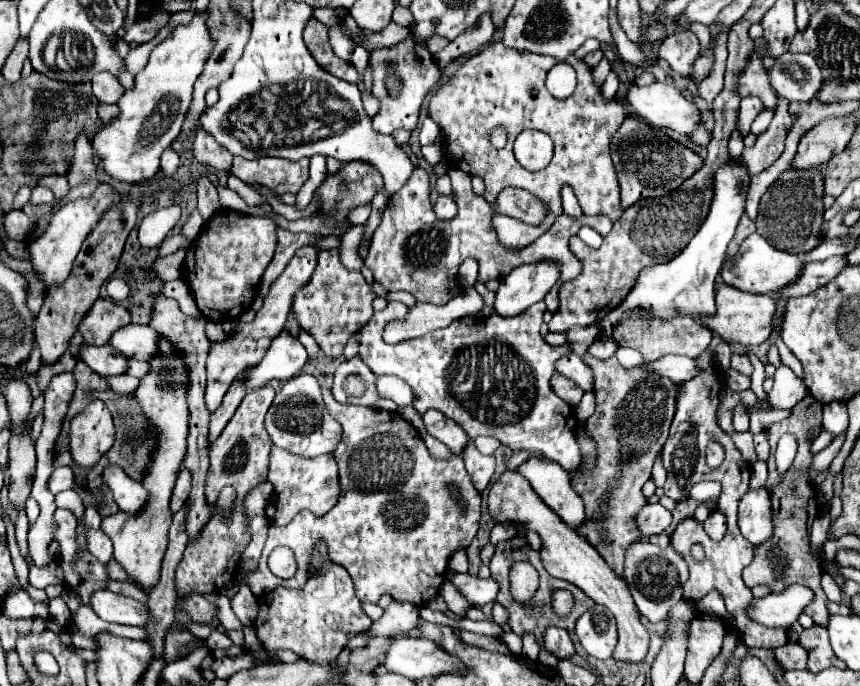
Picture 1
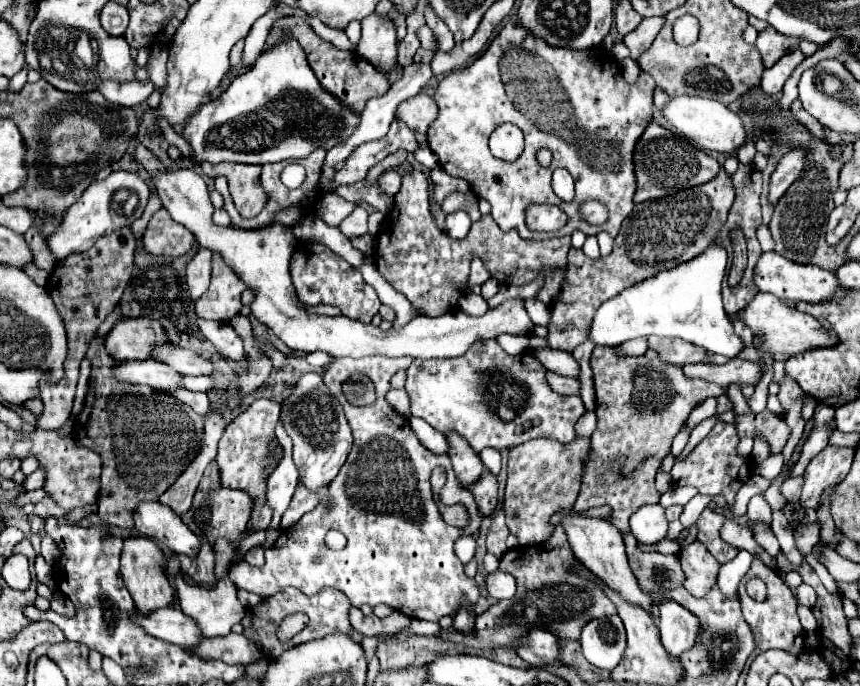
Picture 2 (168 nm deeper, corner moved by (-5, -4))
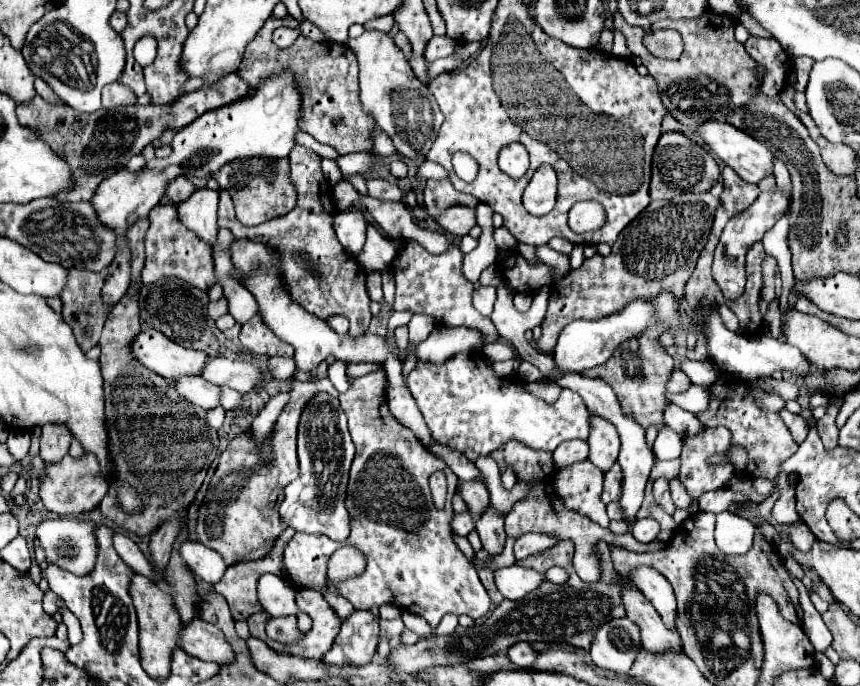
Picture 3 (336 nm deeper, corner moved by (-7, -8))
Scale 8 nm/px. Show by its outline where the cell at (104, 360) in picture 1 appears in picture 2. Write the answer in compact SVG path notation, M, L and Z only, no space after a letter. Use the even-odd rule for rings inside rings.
M147 359L147 361L139 361L139 363L123 361L117 367L113 367L111 371L119 381L127 381L127 383L135 383L135 385L149 385L159 391L183 389L183 383L181 383L183 375L155 359Z

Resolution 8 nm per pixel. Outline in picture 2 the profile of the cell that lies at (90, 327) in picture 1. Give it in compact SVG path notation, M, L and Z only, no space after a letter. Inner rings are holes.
M123 319L105 337L107 353L119 361L145 361L155 345L169 343L165 329L155 319Z

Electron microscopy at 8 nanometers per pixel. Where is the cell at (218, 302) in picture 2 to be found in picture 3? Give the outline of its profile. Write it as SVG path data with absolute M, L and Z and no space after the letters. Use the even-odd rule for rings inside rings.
M221 297L221 299L217 299L217 301L209 301L209 307L207 307L207 311L209 311L209 317L211 317L211 319L219 319L221 315L229 313L227 299L225 299L225 297Z

